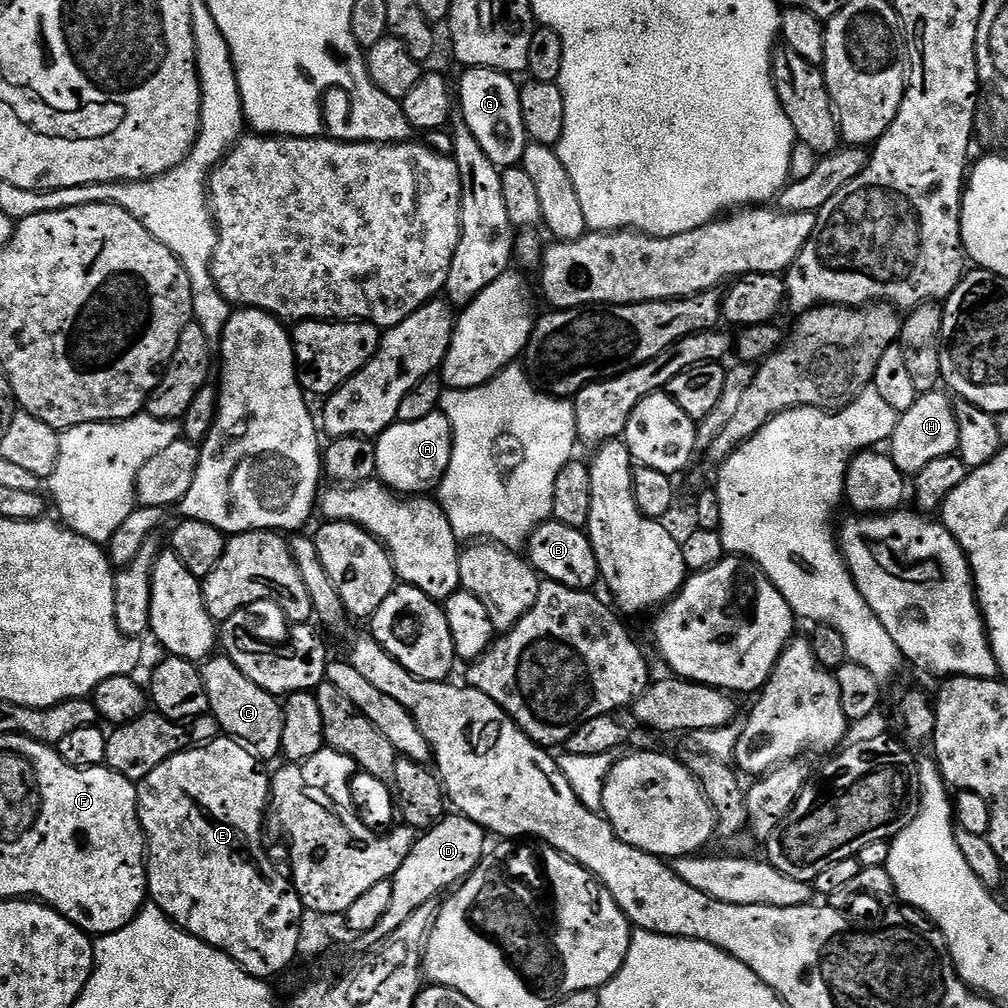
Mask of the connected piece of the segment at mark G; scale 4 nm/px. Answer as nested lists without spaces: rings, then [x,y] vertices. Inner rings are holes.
[[[470,68],[463,73],[465,76],[458,84],[458,108],[462,111],[462,119],[470,126],[470,134],[478,138],[478,146],[486,150],[486,158],[494,162],[497,168],[517,167],[524,159],[524,152],[530,143],[526,134],[526,126],[522,122],[522,102],[520,101],[520,84],[509,73],[496,72],[493,68]]]

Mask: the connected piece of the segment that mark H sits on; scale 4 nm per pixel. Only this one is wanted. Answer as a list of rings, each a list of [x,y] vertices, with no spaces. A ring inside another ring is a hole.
[[[944,390],[922,392],[917,395],[910,410],[899,413],[890,441],[890,455],[894,466],[898,466],[898,470],[902,470],[905,477],[915,478],[929,462],[934,462],[934,458],[953,455],[957,446],[958,422],[953,397]]]

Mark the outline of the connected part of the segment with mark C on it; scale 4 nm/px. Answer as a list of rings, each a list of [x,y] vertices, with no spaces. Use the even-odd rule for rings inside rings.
[[[216,654],[199,665],[206,694],[210,698],[208,712],[215,718],[225,737],[238,740],[247,746],[257,760],[269,762],[281,755],[284,710],[281,701],[271,696],[262,686],[250,682],[226,654]],[[220,655],[220,656],[219,656]],[[204,663],[204,664],[203,664]]]

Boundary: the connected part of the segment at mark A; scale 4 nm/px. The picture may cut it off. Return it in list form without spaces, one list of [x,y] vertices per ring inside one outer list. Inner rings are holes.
[[[437,411],[422,418],[419,422],[394,423],[386,431],[375,437],[378,466],[376,475],[380,483],[386,485],[397,494],[428,494],[431,490],[439,489],[440,479],[446,474],[452,457],[452,427],[444,417],[444,413]]]

